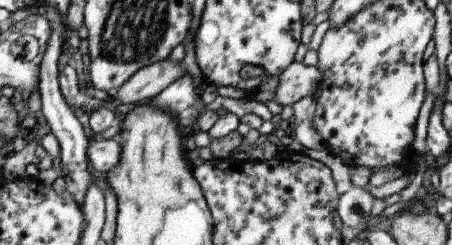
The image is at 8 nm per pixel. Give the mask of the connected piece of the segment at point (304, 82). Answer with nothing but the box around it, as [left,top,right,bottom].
[272,61,323,106]

